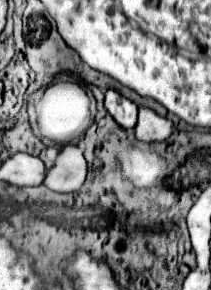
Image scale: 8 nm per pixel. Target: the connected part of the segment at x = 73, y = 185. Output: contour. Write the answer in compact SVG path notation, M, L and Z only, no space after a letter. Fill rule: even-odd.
M66 144L58 154L56 164L48 170L44 186L54 192L76 192L84 184L86 174L88 164L82 150L74 144Z

